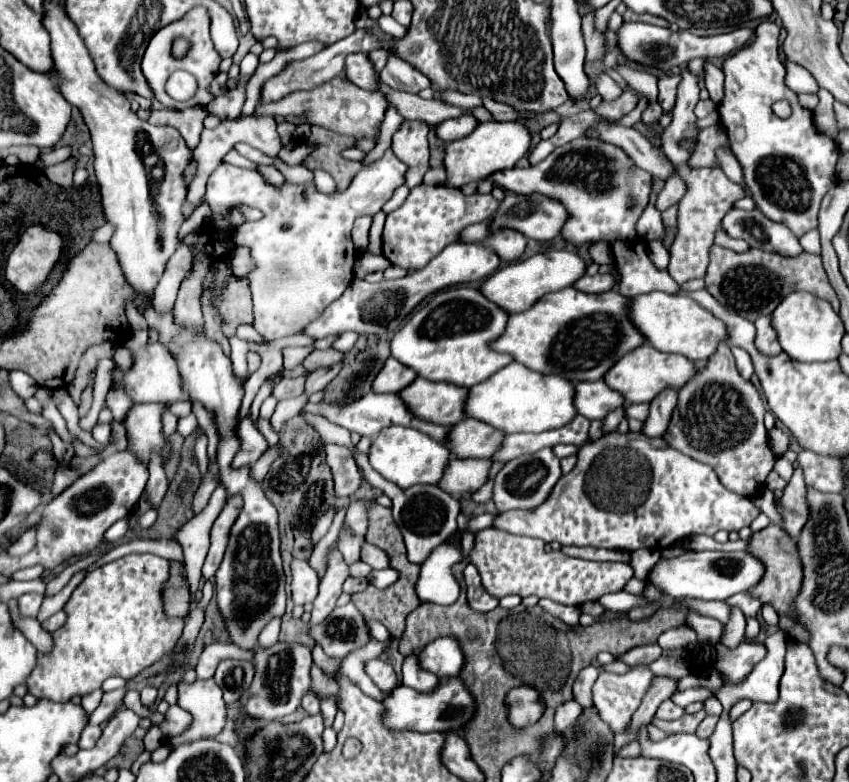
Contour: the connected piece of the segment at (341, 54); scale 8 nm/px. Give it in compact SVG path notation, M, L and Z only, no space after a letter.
M355 31L353 35L349 35L347 39L341 39L329 47L325 47L323 51L319 51L317 55L305 59L305 61L297 61L297 63L291 63L289 67L285 67L279 75L275 75L273 79L269 79L263 87L263 93L261 93L261 103L271 103L271 101L279 101L283 97L287 97L289 93L295 93L295 91L309 91L317 85L323 85L327 83L327 79L333 79L335 75L341 73L341 67L343 67L343 61L345 61L345 55L351 55L351 53L357 53L357 51L373 51L373 49L381 49L383 45L371 37L369 33L365 31Z

